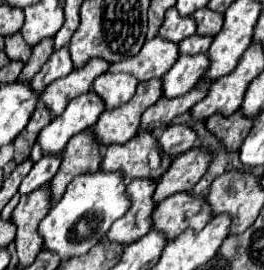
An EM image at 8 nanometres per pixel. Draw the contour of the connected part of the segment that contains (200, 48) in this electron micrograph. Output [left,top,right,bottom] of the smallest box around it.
[178,34,212,56]

